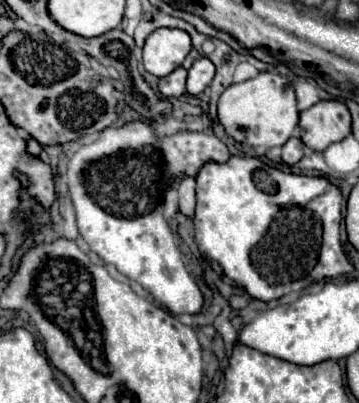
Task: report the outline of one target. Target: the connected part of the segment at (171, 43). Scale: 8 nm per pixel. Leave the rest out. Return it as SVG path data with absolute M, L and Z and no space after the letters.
M157 28L143 46L143 66L149 74L161 78L173 72L191 50L191 38L179 28Z

